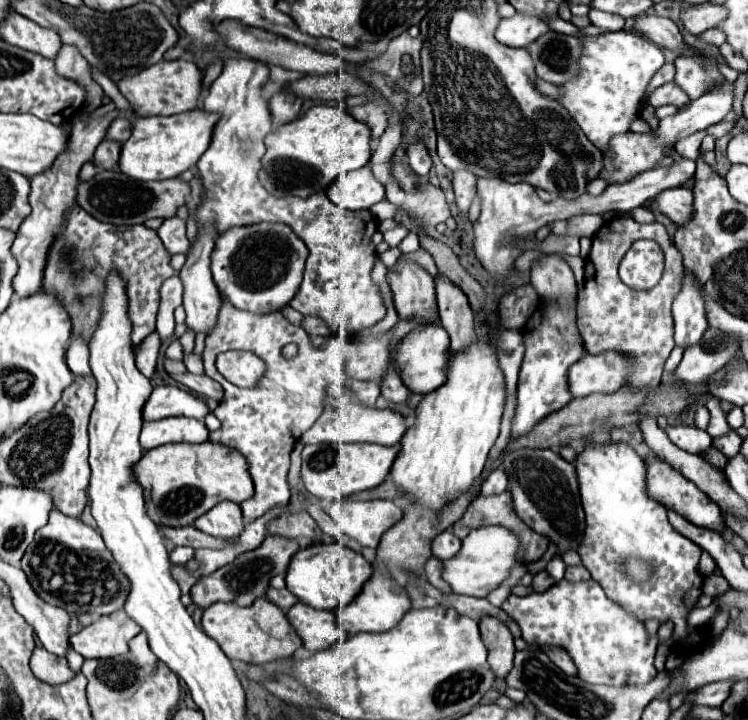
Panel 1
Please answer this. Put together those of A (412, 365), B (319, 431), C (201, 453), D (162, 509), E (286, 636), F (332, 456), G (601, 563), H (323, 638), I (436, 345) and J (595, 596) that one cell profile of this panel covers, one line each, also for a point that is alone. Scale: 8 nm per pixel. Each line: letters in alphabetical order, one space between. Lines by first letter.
A I
B
C D
E
F
G
H
J

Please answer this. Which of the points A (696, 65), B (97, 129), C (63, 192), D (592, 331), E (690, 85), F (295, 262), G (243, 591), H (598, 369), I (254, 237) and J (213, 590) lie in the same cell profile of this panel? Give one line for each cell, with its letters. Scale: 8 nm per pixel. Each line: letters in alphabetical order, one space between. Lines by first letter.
A E
B C
D
F I
G J
H

